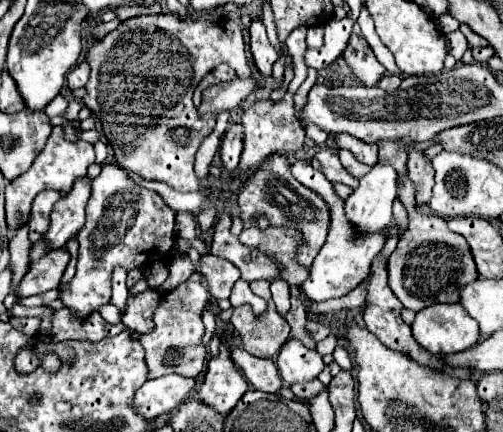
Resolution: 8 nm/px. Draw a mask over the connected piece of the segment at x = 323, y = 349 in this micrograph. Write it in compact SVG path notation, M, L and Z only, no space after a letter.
M330 334L328 338L324 338L322 342L316 344L316 352L322 354L322 356L324 356L324 354L332 354L332 350L334 350L336 344L338 344L338 338L336 338L334 334Z

